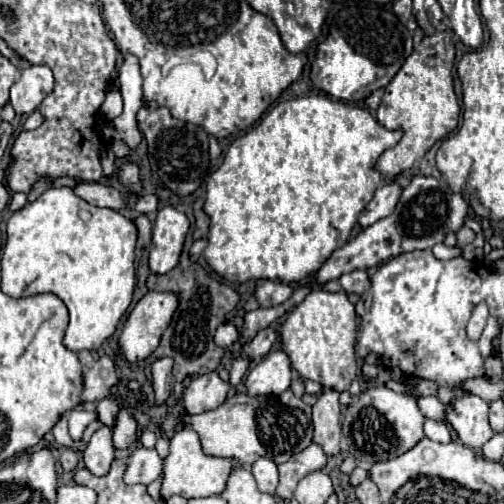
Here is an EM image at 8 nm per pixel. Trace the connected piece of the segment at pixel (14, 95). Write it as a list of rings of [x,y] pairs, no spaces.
[[[46,65],[22,69],[20,79],[10,87],[10,103],[18,115],[30,115],[54,87],[52,71]]]

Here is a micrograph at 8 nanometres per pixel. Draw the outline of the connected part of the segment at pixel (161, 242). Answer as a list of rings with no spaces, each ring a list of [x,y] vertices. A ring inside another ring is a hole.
[[[172,205],[160,208],[152,228],[150,269],[154,273],[168,273],[178,263],[184,237],[188,233],[188,219]]]

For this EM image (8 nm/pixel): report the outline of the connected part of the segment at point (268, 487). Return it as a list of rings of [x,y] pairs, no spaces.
[[[266,457],[258,459],[252,465],[252,475],[254,475],[254,479],[258,483],[258,489],[262,493],[270,493],[270,495],[274,493],[274,489],[278,485],[278,467],[276,467],[274,461],[270,461]]]

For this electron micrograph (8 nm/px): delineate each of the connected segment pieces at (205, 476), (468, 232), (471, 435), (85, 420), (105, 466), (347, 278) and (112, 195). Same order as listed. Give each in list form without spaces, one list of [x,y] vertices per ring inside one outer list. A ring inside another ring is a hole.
[[[180,429],[170,439],[170,455],[164,459],[164,475],[162,475],[162,499],[170,499],[172,495],[182,495],[186,499],[192,497],[210,497],[220,495],[226,487],[226,481],[236,467],[234,459],[210,457],[200,447],[200,437],[194,429]]]
[[[462,227],[458,233],[456,233],[456,247],[458,249],[464,249],[468,243],[474,241],[474,231],[470,227]]]
[[[464,395],[450,403],[446,407],[446,421],[468,447],[482,449],[482,445],[494,437],[488,425],[488,403],[476,395]]]
[[[72,411],[70,415],[68,415],[68,429],[70,429],[70,437],[72,439],[82,439],[82,433],[84,433],[84,429],[92,423],[92,421],[96,421],[98,419],[98,415],[96,413],[90,413],[90,411]]]
[[[102,427],[92,435],[92,439],[84,451],[84,463],[90,473],[102,477],[102,475],[108,475],[112,461],[114,461],[112,431],[108,427]]]
[[[364,269],[342,275],[340,283],[342,283],[342,289],[346,293],[358,293],[358,295],[368,291],[368,287],[370,287],[370,279],[368,279],[368,273]]]
[[[82,183],[82,185],[74,187],[74,191],[78,193],[78,197],[82,197],[84,201],[88,201],[90,205],[96,205],[96,207],[106,207],[106,209],[114,209],[114,211],[122,211],[128,207],[122,193],[118,189],[114,189],[112,185]]]

